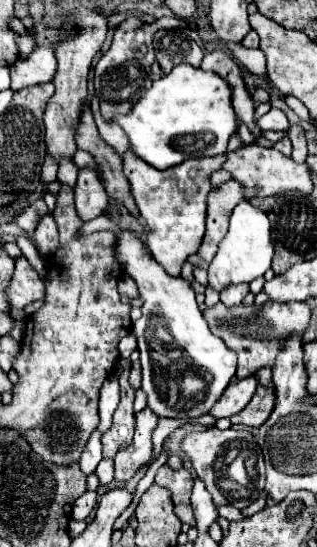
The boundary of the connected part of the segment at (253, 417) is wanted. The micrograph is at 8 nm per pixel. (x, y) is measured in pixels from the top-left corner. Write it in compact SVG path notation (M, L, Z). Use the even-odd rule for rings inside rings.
M273 384L257 386L257 392L249 402L249 406L245 406L237 416L233 416L231 422L255 428L269 418L271 410L273 410Z

